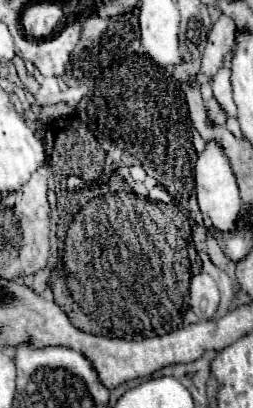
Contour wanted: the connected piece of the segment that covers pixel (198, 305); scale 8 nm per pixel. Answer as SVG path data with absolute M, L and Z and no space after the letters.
M198 273L190 283L190 307L200 319L210 319L218 309L218 287L208 273Z

